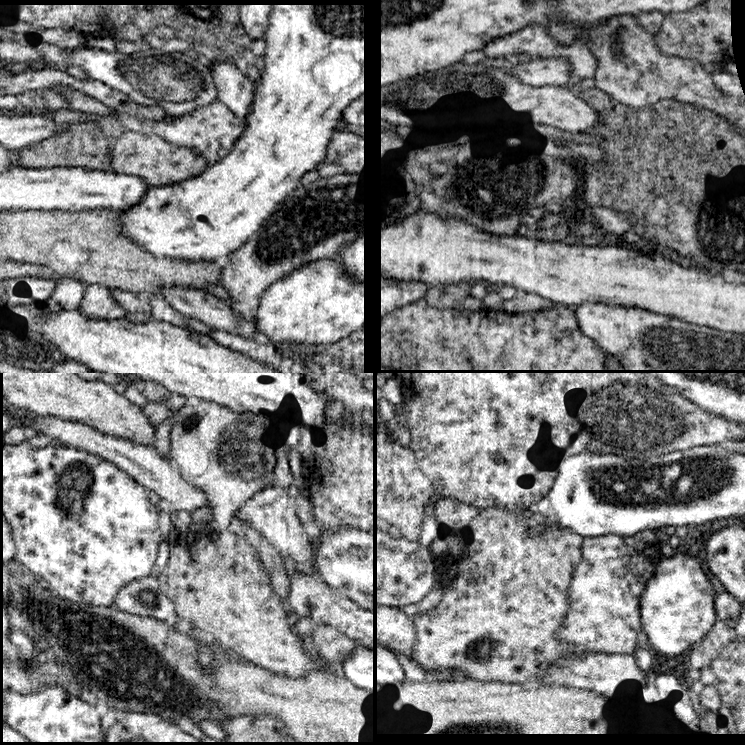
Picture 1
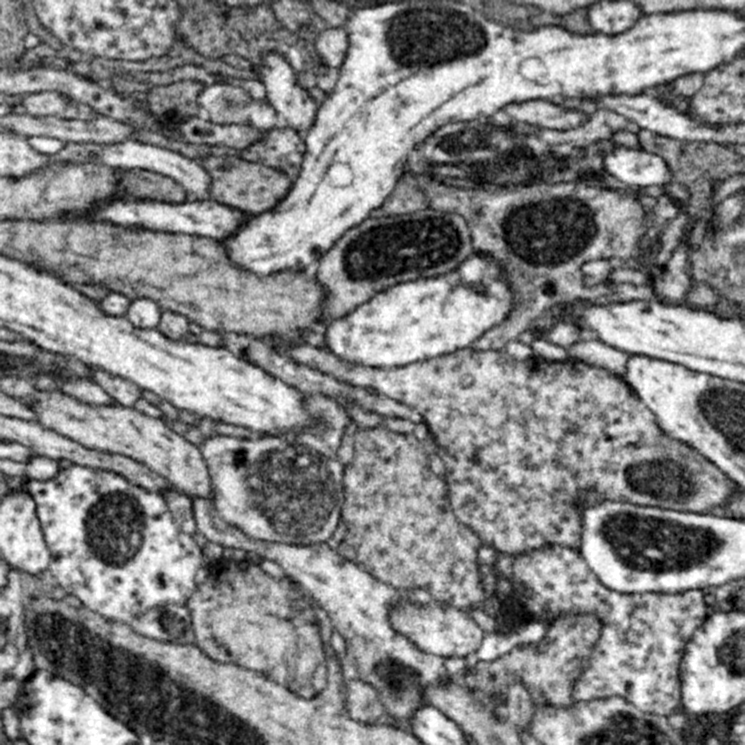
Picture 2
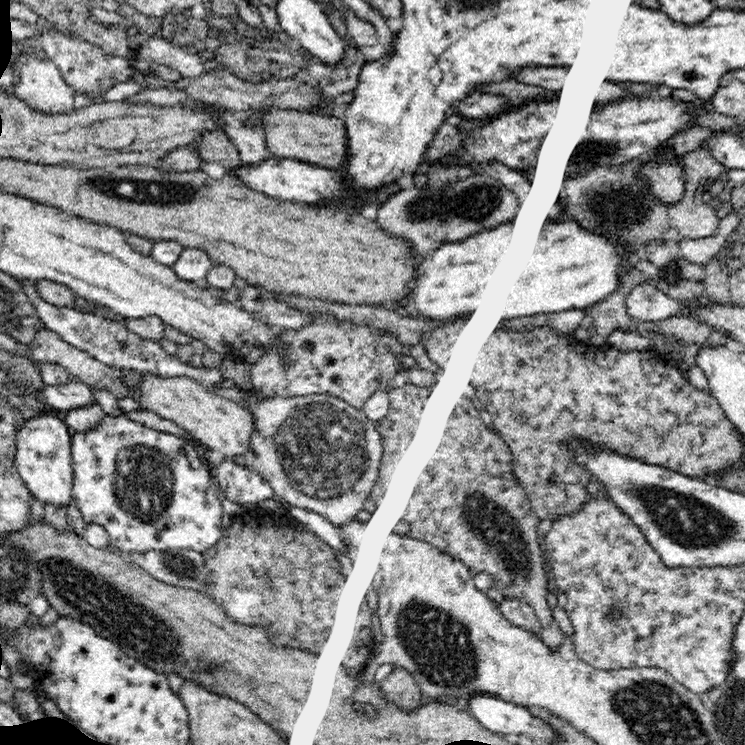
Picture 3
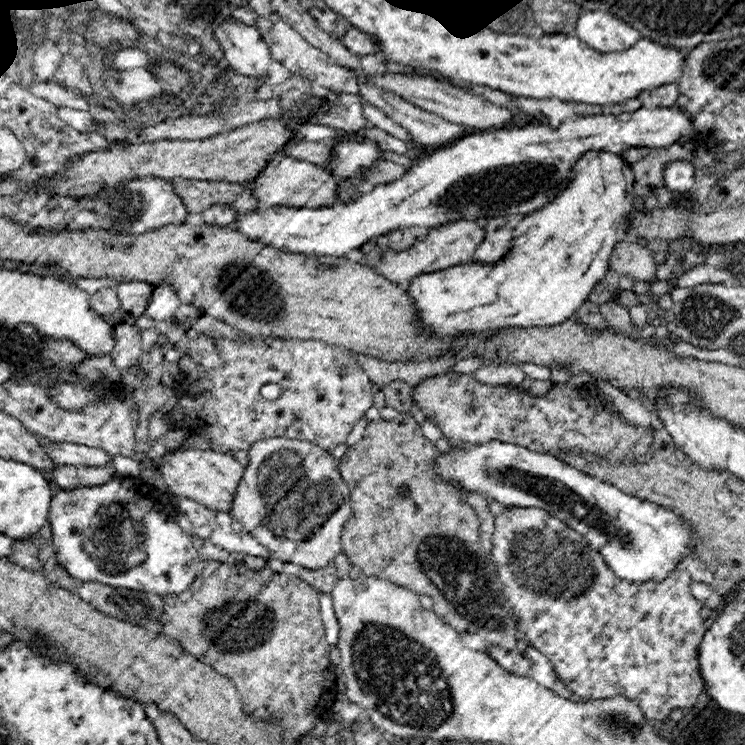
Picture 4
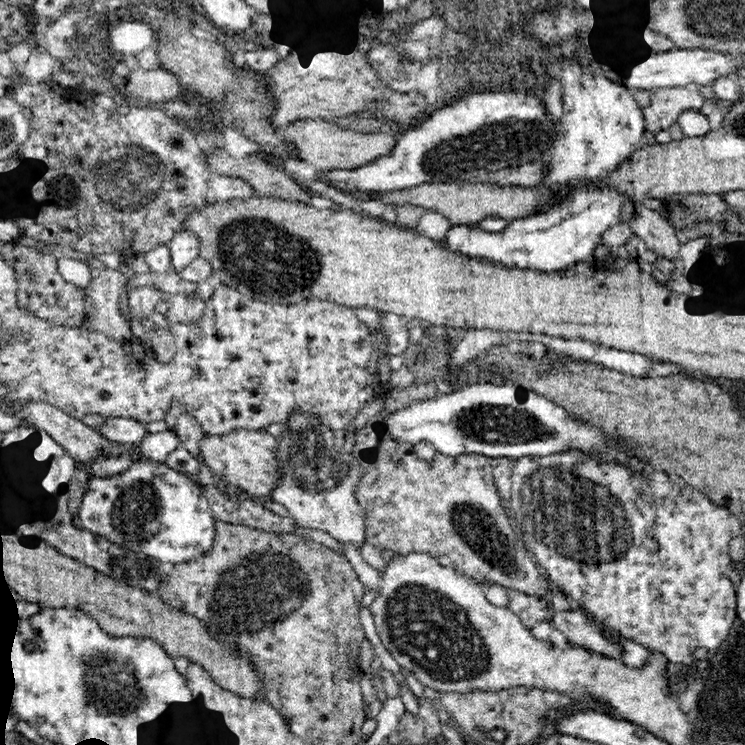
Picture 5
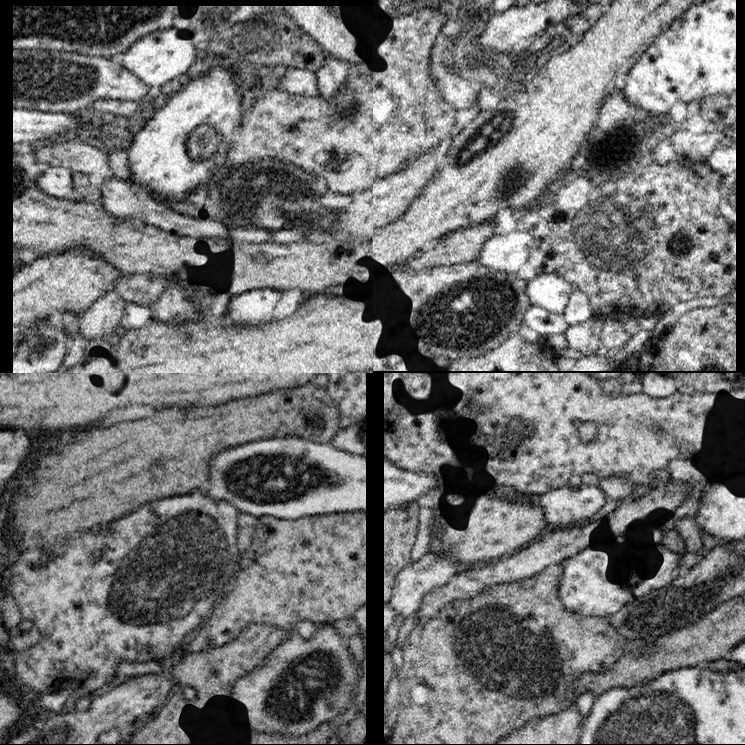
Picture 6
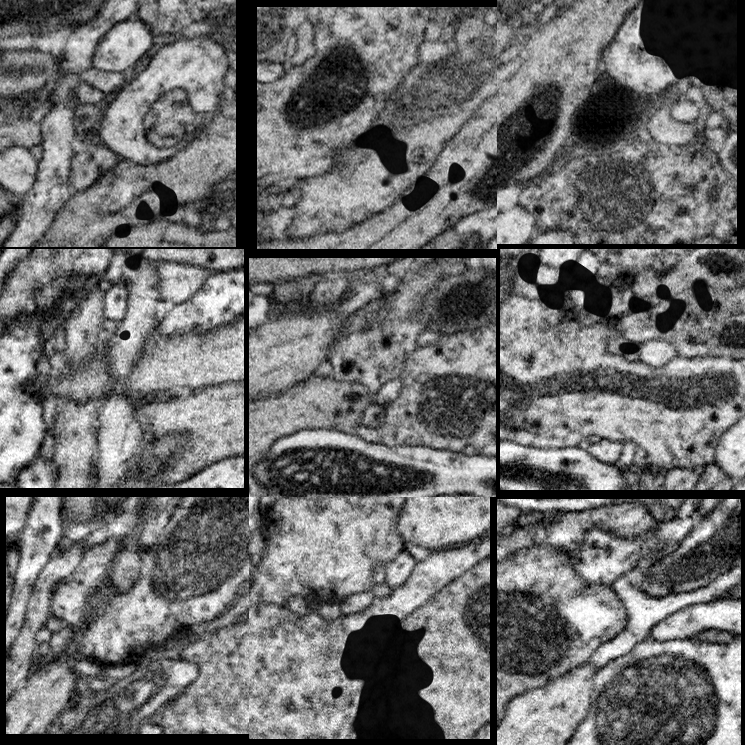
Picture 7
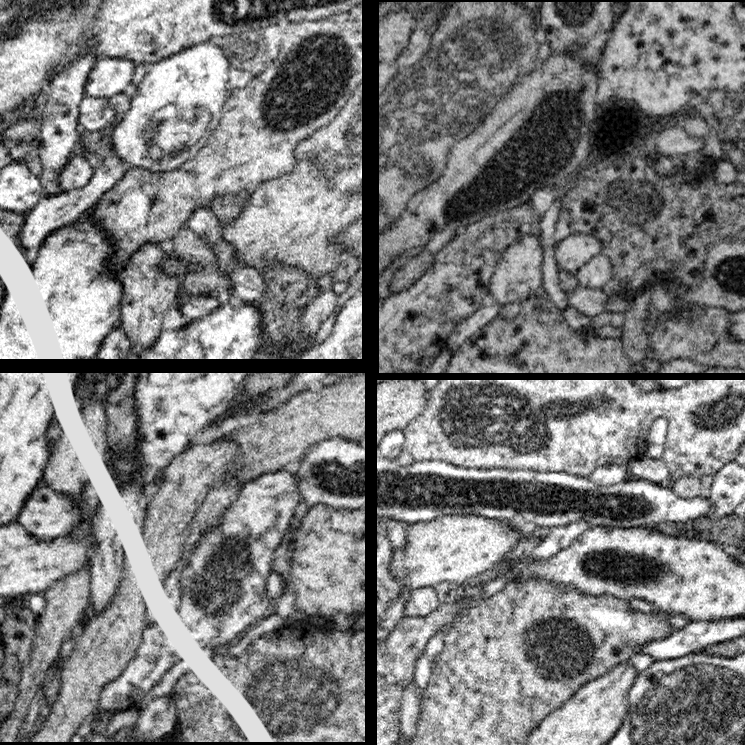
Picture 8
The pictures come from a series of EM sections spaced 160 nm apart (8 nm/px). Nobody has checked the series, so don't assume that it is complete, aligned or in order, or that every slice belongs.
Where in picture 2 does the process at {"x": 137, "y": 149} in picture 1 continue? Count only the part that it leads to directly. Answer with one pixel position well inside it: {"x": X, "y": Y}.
{"x": 255, "y": 188}

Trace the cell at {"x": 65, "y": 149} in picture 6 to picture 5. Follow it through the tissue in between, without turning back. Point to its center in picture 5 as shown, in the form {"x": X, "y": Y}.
{"x": 667, "y": 105}

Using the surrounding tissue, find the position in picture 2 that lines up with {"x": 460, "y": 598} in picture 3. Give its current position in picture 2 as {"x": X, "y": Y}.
{"x": 419, "y": 631}

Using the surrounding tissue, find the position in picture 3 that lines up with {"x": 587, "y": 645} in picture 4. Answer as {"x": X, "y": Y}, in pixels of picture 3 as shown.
{"x": 630, "y": 619}

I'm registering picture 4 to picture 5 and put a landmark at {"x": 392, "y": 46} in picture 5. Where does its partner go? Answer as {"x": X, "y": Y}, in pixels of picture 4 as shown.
{"x": 393, "y": 87}

